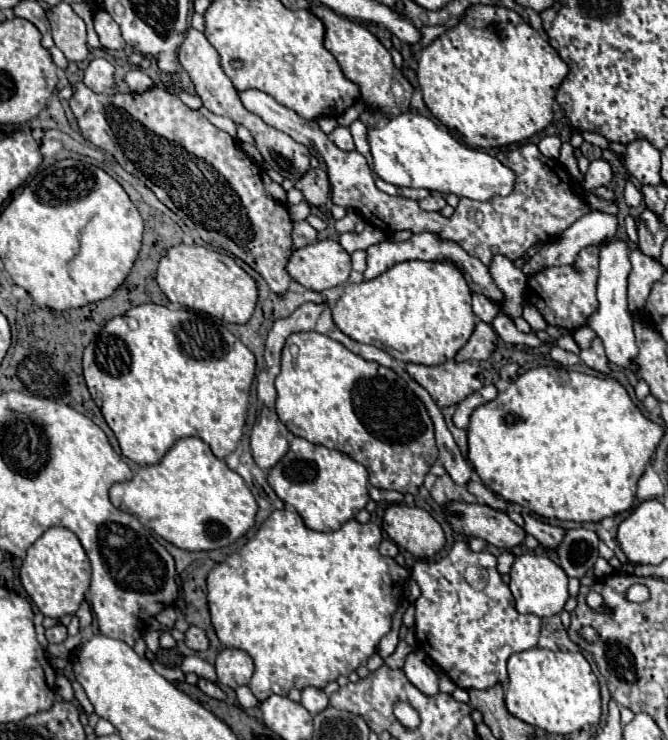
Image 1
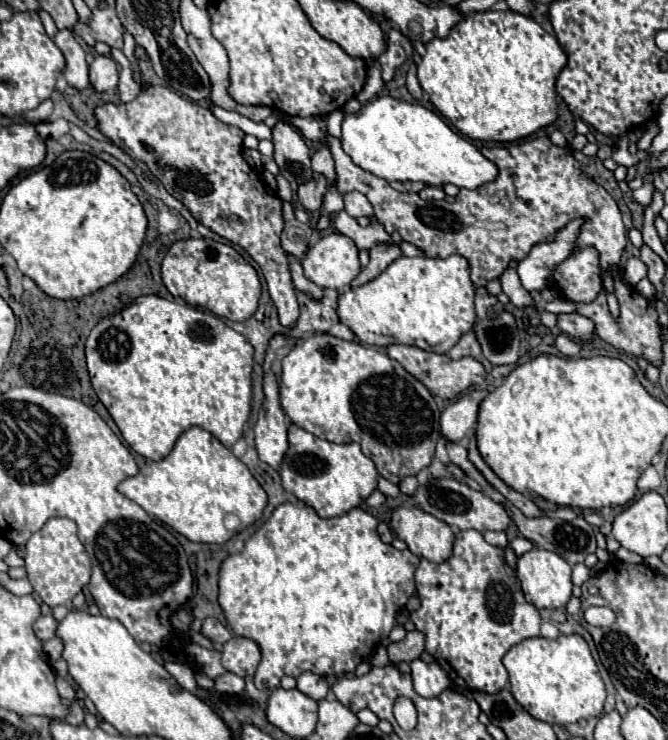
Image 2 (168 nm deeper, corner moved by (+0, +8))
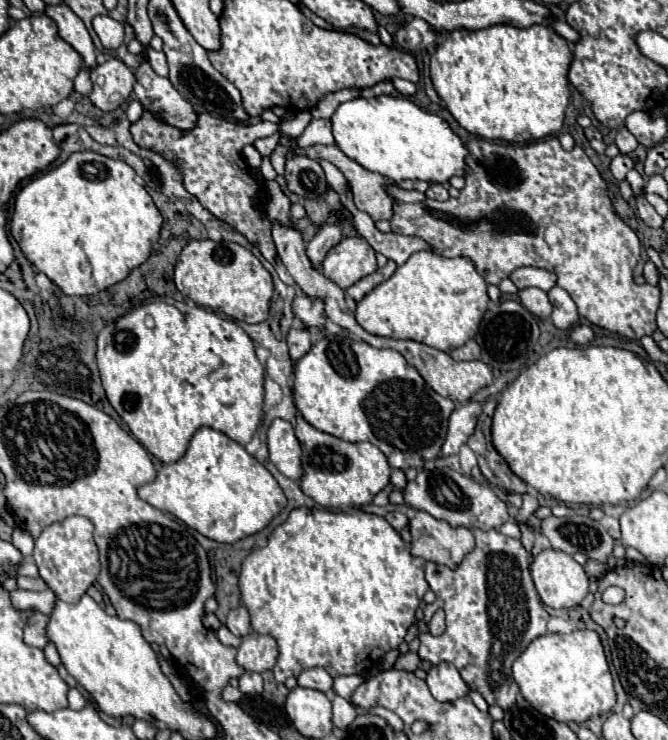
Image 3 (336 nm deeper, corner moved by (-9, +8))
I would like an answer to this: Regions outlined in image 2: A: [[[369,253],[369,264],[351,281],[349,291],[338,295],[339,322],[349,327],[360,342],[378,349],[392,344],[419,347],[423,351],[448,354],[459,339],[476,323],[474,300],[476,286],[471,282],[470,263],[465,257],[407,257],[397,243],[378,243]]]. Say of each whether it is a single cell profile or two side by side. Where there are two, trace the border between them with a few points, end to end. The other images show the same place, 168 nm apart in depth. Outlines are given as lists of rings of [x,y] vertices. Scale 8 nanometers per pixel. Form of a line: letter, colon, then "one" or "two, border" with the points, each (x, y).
A: two, border (404, 254), (395, 258), (377, 276), (363, 284), (351, 286)

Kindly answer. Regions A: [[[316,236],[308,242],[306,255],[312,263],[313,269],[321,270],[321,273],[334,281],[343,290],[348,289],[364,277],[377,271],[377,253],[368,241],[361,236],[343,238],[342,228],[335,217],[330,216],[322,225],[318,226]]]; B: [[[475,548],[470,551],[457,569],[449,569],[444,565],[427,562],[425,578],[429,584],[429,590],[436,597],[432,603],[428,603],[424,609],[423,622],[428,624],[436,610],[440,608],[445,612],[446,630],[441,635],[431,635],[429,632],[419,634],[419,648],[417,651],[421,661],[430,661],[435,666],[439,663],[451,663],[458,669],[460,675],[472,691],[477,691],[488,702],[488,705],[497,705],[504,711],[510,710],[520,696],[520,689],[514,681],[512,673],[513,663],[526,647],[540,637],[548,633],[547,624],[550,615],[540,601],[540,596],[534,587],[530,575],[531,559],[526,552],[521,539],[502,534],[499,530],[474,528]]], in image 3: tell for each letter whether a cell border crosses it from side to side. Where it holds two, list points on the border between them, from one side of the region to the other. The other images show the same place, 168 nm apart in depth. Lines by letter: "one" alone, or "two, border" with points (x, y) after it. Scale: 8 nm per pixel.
A: two, border (343, 238), (326, 254), (320, 265), (321, 269)
B: one

